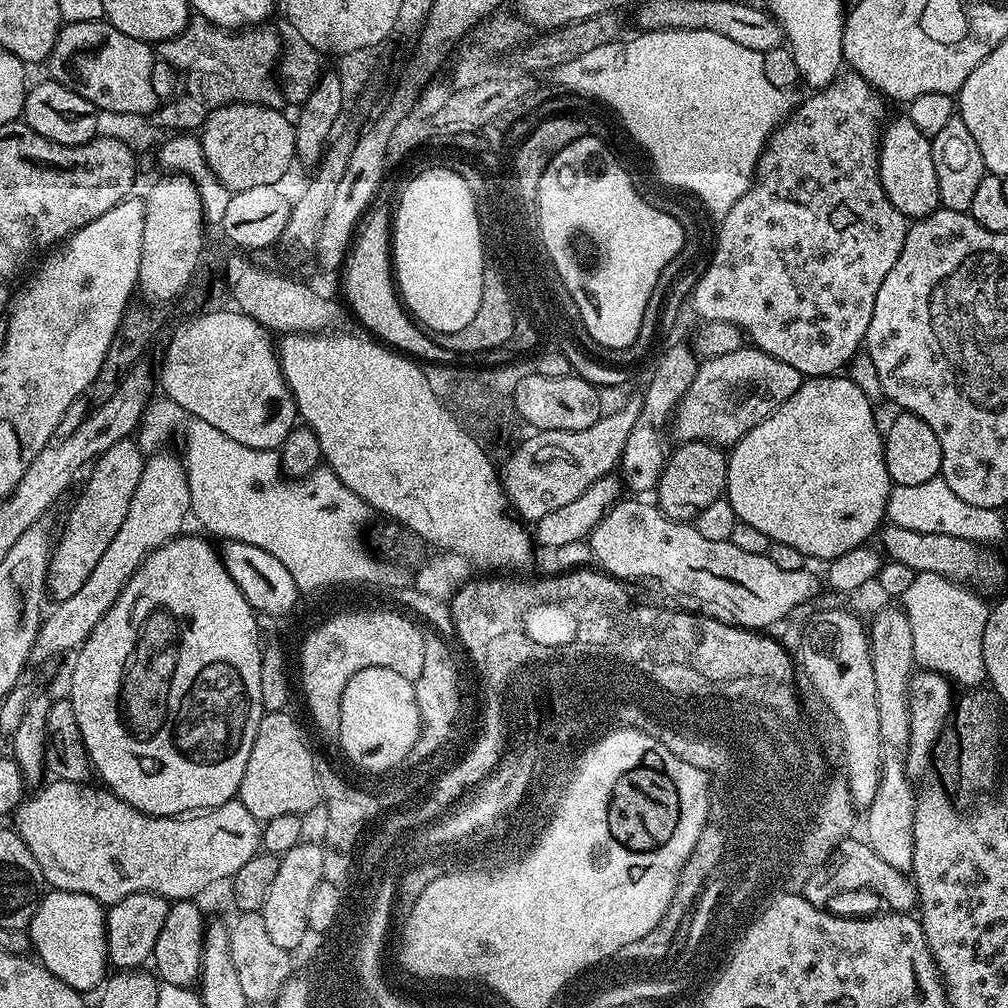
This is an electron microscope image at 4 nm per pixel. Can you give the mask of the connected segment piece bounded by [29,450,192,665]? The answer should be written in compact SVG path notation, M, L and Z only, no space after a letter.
M156 450L144 461L142 478L138 478L138 486L134 490L134 498L130 498L130 510L126 510L126 518L122 518L122 526L118 526L118 534L114 534L114 542L106 546L102 558L98 558L98 566L90 570L90 578L82 582L78 594L70 594L70 598L59 601L56 609L49 611L41 619L36 641L30 650L29 661L33 665L44 664L51 656L59 652L79 649L84 640L98 626L98 622L114 606L120 591L126 582L136 573L138 566L154 550L158 550L166 542L175 540L185 531L184 519L189 519L192 511L190 502L190 482L184 469L184 461L179 455L168 450Z

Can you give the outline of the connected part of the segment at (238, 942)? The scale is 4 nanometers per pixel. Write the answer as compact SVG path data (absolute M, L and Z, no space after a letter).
M241 912L235 918L237 920L233 924L227 925L230 934L229 954L242 985L242 994L246 994L249 1005L271 1005L284 984L294 976L293 953L273 942L270 933L266 931L266 922L259 912Z

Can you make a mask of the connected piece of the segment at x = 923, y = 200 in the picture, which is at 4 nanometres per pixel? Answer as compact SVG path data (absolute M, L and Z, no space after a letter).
M906 114L885 123L880 138L880 181L886 190L886 198L890 198L890 202L894 202L896 209L906 218L917 221L940 207L931 139L922 134L922 130L918 130Z

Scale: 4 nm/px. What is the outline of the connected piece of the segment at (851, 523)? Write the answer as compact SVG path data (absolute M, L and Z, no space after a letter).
M837 374L835 376L814 376L805 379L800 388L782 402L782 406L772 412L754 430L750 430L731 449L728 456L728 486L726 489L726 499L730 506L734 506L734 514L737 521L745 526L755 526L760 531L760 536L770 538L774 544L785 544L794 546L794 550L802 550L806 558L812 556L821 562L827 562L846 554L850 550L867 545L868 540L877 535L878 529L885 523L888 496L893 490L893 482L888 477L886 462L884 461L884 442L882 439L882 428L876 425L874 405L866 398L862 392L848 379L847 375Z

